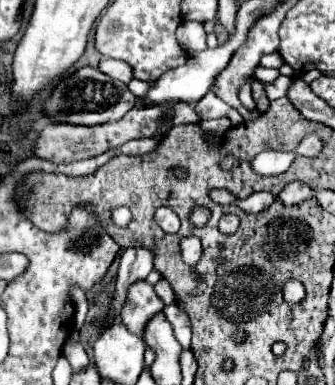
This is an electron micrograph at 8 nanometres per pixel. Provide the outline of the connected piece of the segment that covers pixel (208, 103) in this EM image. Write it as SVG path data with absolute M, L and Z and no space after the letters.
M208 91L208 95L194 105L194 109L198 111L200 121L218 119L218 117L230 117L232 125L240 125L244 121L238 111L234 111L232 107L226 107L226 103L222 103L222 99L218 99L216 95L212 95L212 91Z

